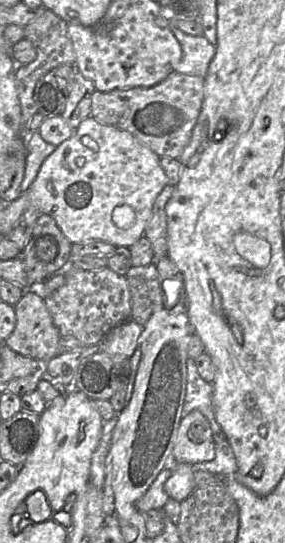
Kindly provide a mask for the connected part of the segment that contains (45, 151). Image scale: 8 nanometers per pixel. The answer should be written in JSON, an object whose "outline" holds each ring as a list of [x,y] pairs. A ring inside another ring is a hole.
{"outline":[[[39,131],[25,133],[26,162],[25,174],[20,189],[25,192],[35,180],[44,160],[51,155],[56,146],[46,142]]]}

